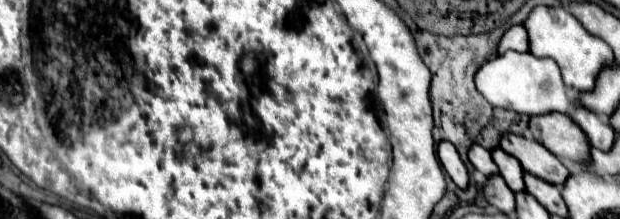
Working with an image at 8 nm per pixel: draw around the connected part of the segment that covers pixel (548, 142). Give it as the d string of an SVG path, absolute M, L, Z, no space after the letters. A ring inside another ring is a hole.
M553 111L531 117L529 129L533 137L559 159L571 159L581 165L591 161L591 145L587 137L583 137L583 129L579 129L569 115Z

